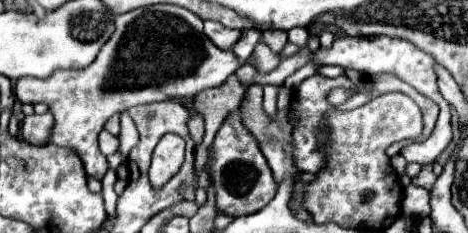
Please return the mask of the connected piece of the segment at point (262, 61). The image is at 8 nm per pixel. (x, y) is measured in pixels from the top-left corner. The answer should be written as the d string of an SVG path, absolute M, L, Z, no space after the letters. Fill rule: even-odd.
M259 42L252 55L251 55L253 65L261 75L267 75L271 73L277 65L279 65L279 55L275 55L269 47L263 42Z

